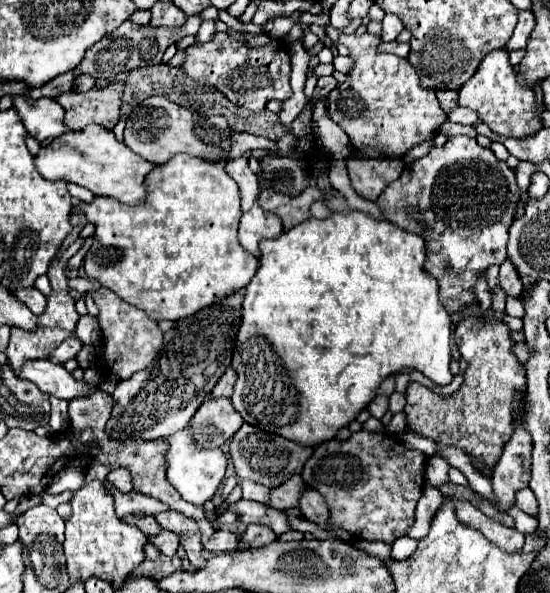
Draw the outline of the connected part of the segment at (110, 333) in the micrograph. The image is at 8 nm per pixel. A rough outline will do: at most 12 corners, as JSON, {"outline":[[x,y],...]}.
{"outline":[[108,288],[100,308],[110,372],[124,380],[152,364],[162,330]]}

